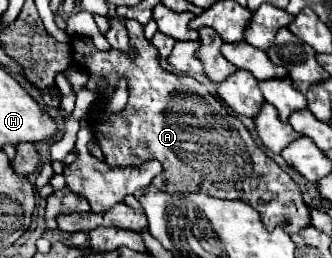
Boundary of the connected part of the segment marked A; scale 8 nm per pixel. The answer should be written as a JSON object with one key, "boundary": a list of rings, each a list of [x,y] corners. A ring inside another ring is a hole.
{"boundary":[[[126,20],[126,30],[128,30],[130,46],[134,48],[134,58],[130,58],[126,52],[114,50],[114,48],[100,52],[90,38],[78,38],[78,40],[72,38],[72,48],[74,48],[74,58],[78,60],[78,70],[88,74],[86,88],[90,92],[94,92],[94,96],[96,96],[96,102],[92,104],[90,128],[92,128],[94,140],[98,142],[98,146],[104,152],[104,160],[110,166],[140,166],[146,160],[158,160],[158,162],[162,162],[166,172],[172,170],[172,178],[178,176],[180,192],[184,192],[184,190],[206,192],[206,194],[218,196],[218,198],[230,198],[230,200],[240,198],[244,202],[250,202],[250,206],[254,206],[260,212],[262,222],[268,230],[274,230],[276,226],[280,226],[280,228],[284,228],[284,232],[294,234],[294,232],[300,232],[304,226],[308,226],[310,210],[304,204],[296,182],[272,158],[268,158],[260,150],[260,146],[248,132],[248,128],[238,118],[228,114],[226,106],[218,98],[214,98],[206,90],[206,86],[202,86],[196,78],[192,78],[192,76],[180,78],[172,72],[162,70],[162,66],[158,62],[158,50],[152,46],[152,42],[148,42],[144,38],[142,24],[138,24],[136,20]],[[122,78],[128,82],[128,104],[124,110],[108,116],[110,98],[116,92],[118,82]],[[100,80],[106,82],[106,88],[98,86]]]}

